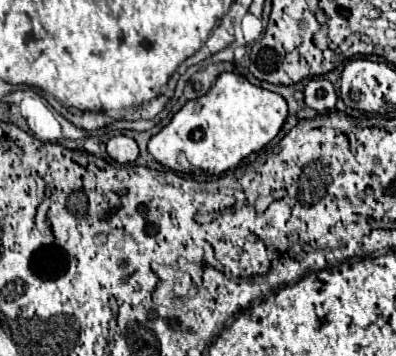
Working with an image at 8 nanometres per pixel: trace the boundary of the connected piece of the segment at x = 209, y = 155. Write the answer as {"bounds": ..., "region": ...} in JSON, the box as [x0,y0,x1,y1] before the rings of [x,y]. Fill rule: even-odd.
{"bounds":[148,72,288,174],"region":[[[224,72],[218,76],[210,92],[190,100],[180,108],[170,124],[148,142],[148,152],[166,168],[188,172],[182,162],[210,174],[222,174],[234,168],[242,158],[266,146],[282,128],[288,116],[286,100],[266,88],[250,84],[244,76]]]}

